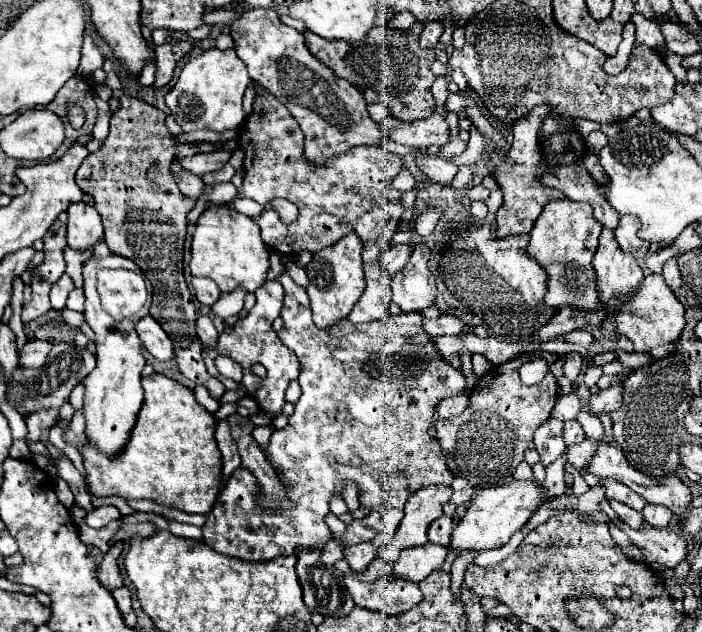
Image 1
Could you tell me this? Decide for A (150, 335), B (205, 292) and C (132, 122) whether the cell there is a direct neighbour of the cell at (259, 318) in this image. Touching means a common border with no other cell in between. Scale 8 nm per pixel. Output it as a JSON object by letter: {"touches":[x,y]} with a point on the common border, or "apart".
{"A":"apart","B":"apart","C":{"touches":[209,372]}}

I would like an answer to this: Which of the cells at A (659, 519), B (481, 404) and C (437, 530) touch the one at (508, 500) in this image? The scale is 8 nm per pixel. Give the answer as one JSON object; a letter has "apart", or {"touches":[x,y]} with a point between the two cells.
{"A":"apart","B":{"touches":[499,484]},"C":{"touches":[452,532]}}

